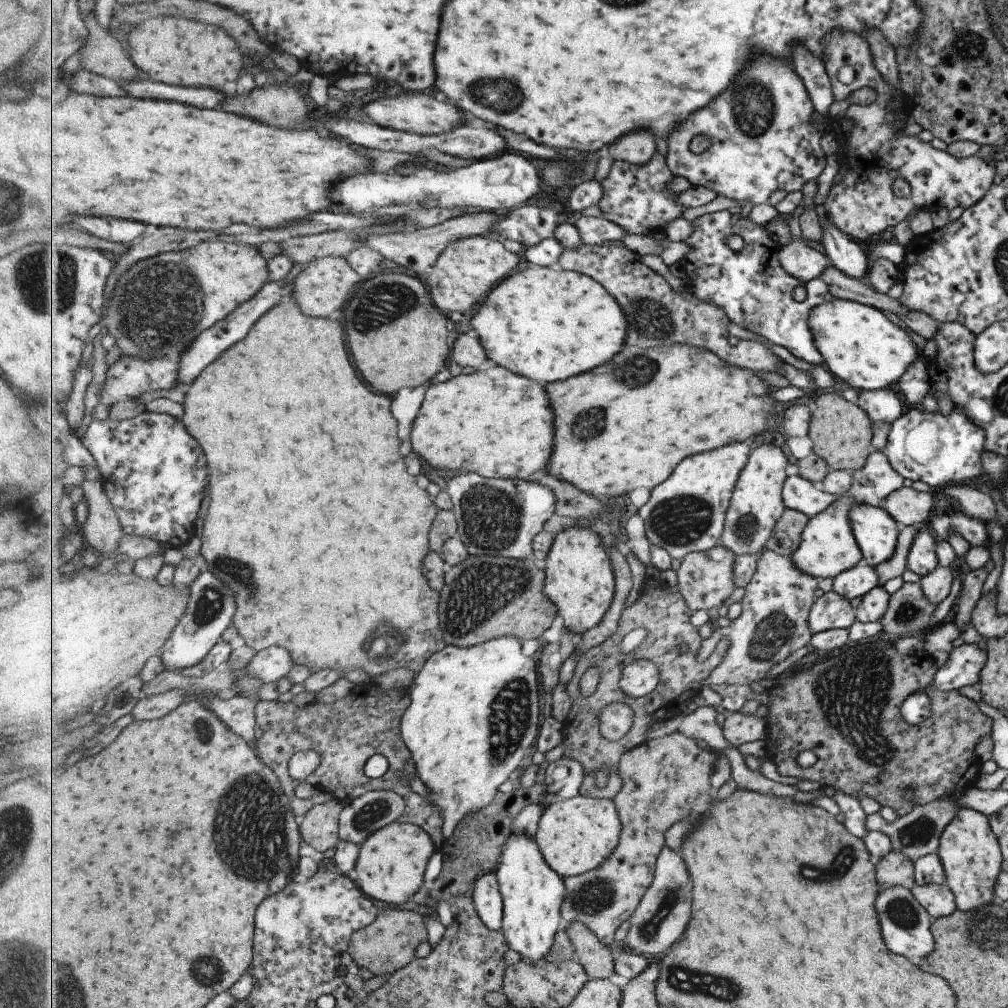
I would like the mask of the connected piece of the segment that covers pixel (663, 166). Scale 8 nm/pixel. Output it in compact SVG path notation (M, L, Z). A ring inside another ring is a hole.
M655 152L651 162L643 165L633 165L625 160L614 161L610 172L603 181L605 196L599 202L601 216L618 224L625 232L640 236L658 236L665 234L664 227L676 218L683 218L684 207L675 202L678 193L672 193L668 184L676 176L669 170L668 162L664 156Z

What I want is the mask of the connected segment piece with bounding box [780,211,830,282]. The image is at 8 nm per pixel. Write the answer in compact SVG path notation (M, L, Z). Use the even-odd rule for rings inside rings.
M798 211L790 215L789 220L793 226L791 228L793 242L782 246L780 250L781 266L789 274L803 279L804 282L809 279L817 279L819 274L830 265L829 260L821 252L809 248L809 244L801 238Z

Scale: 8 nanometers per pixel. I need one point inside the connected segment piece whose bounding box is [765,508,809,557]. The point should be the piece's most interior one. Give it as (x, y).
(786, 539)

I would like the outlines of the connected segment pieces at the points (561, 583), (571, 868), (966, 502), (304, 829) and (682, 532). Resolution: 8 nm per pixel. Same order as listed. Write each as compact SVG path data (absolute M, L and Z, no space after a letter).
M575 526L557 534L546 558L545 594L563 617L564 628L576 634L600 625L616 597L616 572L597 532Z
M577 795L549 805L535 835L541 854L563 878L599 870L620 845L622 820L613 799Z
M967 483L951 484L941 489L945 498L951 496L957 500L961 512L967 518L977 518L981 522L988 522L995 517L995 506L983 490L972 488Z
M333 797L325 803L315 804L300 824L302 840L319 852L336 848L340 842L340 816L345 803Z
M729 444L713 452L685 458L673 472L673 478L654 488L651 500L637 510L644 520L650 547L661 546L671 558L684 561L693 552L705 552L721 543L730 501L748 465L750 452L747 444Z

